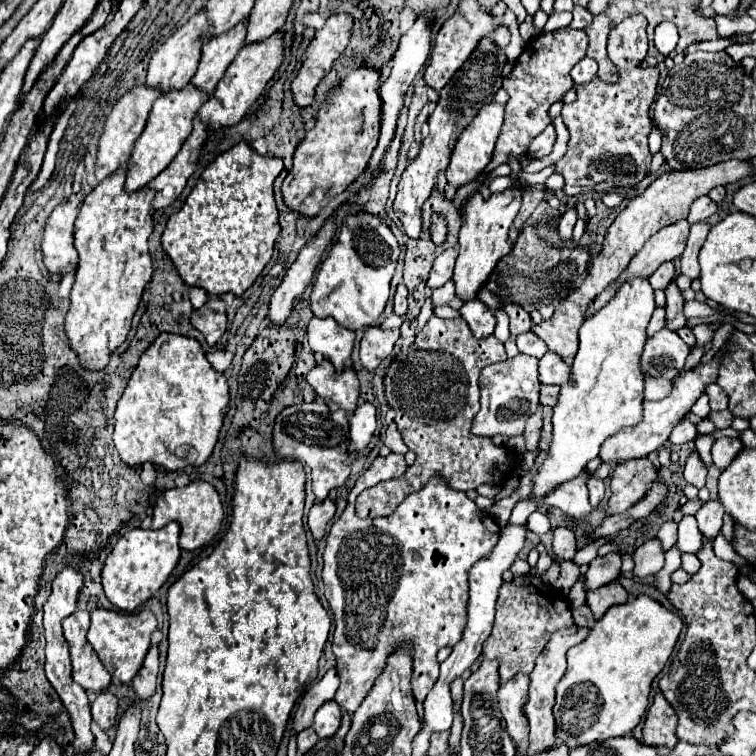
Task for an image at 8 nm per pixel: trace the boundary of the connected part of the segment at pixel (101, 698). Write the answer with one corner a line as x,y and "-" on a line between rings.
100,692
96,700
92,702
92,716
94,722
102,728
108,730
116,724
116,714
118,714
118,700
110,692

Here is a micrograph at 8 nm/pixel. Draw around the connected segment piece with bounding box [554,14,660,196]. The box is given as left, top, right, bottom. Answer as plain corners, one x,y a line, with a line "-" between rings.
636,14
620,22
612,28
608,38
608,56
610,60
620,68
620,82
618,84
606,84
594,78
588,86
576,86
578,98
576,102
568,104
562,112
562,120
570,132
568,150
566,154
554,164
556,172
564,176
564,192
568,196
578,196
582,192
596,192
604,194
618,188
634,188
638,182
642,182
648,174
652,154
648,150
648,132
652,128
650,120
650,106
654,104
658,96
658,68
640,68
638,64
644,60
648,52
648,38
646,34
647,20
644,16

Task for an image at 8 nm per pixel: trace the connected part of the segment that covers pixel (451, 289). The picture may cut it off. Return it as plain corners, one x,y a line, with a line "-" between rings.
450,280
450,282
446,282
444,286
440,286
440,288
436,288
434,292
432,292
432,300
434,300
434,306
438,306
438,304
448,304
448,306
452,306
454,310
460,310
460,298
456,296
456,286
454,286
454,280

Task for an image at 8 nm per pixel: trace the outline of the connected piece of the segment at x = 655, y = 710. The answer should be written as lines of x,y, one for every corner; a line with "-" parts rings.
658,692
654,696
654,704
646,712
646,722
642,728
644,742
650,746
664,746
664,748
674,748
678,738
674,734
676,730
676,712
674,708
666,702
666,698

